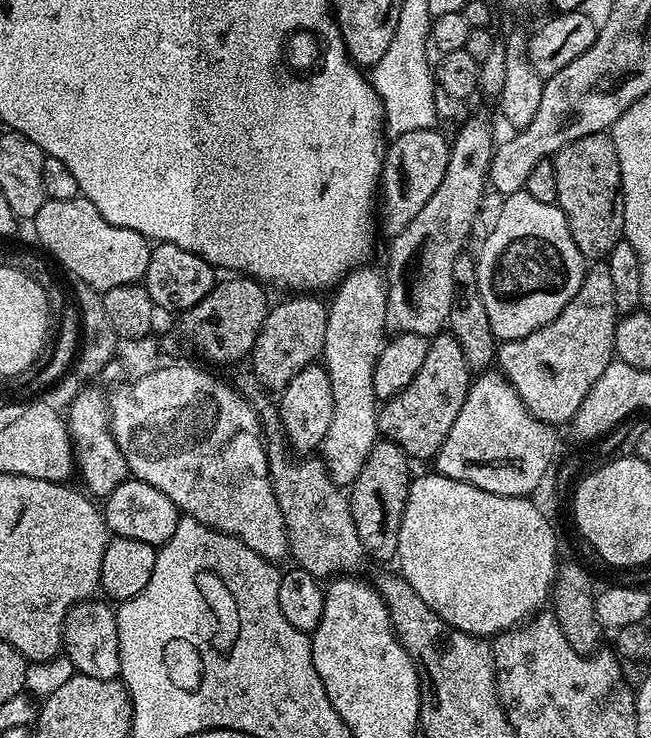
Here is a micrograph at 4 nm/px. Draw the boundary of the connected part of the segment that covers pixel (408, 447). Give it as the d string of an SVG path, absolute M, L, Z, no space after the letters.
M445 330L431 337L422 370L418 370L414 380L404 390L383 401L378 412L379 431L387 439L402 445L413 461L431 461L442 442L446 442L446 434L450 434L450 426L454 426L454 418L458 418L462 402L466 402L469 383L466 354L462 354L462 346L451 331Z

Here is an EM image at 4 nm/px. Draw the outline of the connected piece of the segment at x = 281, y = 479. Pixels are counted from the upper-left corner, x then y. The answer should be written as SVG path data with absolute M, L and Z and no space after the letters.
M275 403L259 405L258 415L268 449L268 475L272 478L274 494L278 498L278 506L286 522L288 550L291 559L296 559L295 567L308 571L310 575L317 578L324 578L324 576L336 578L341 574L359 573L360 559L365 559L366 553L358 538L358 529L354 527L354 518L350 514L345 489L332 480L323 459L312 454L293 454L290 451L290 445L284 439L280 426L280 409Z

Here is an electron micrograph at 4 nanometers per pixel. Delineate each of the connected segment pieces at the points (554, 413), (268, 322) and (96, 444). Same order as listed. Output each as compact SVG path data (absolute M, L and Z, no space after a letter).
M593 263L585 271L578 294L566 302L562 314L526 338L503 341L496 349L495 367L514 386L518 398L522 398L534 418L553 426L567 425L588 387L614 359L617 319L608 265Z
M292 294L289 300L269 309L250 353L253 377L264 387L282 390L307 364L315 364L323 354L329 305L316 294Z
M96 386L85 388L73 398L72 405L66 410L66 419L68 432L72 435L72 451L76 454L78 476L84 479L83 487L93 497L108 496L116 487L122 486L124 480L129 479L130 473L126 458L122 458L122 450L118 450L108 428L107 395L103 391L100 393Z

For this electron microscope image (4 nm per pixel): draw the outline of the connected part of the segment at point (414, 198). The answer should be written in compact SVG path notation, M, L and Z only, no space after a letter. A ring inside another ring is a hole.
M435 127L410 130L410 134L395 137L384 153L384 169L380 175L378 193L378 224L385 237L396 236L418 215L418 210L434 198L434 190L442 183L448 165L449 137L436 132ZM396 175L404 179L404 196L396 196Z

